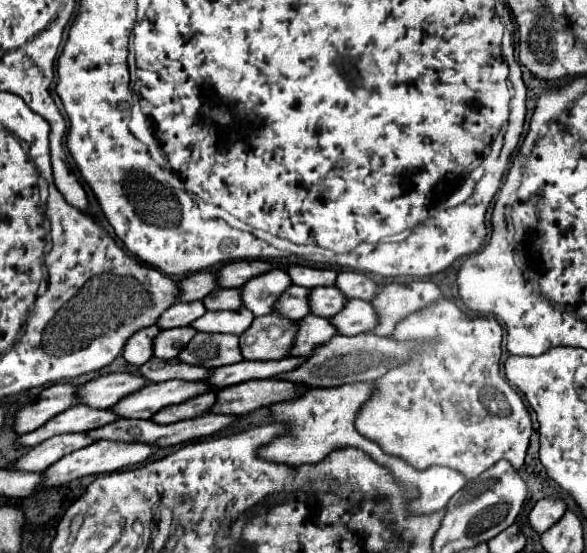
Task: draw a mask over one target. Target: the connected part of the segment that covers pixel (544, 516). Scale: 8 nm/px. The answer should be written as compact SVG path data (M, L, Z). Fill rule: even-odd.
M539 500L533 510L529 512L529 524L537 534L543 534L549 530L561 516L565 514L565 502L563 500Z

